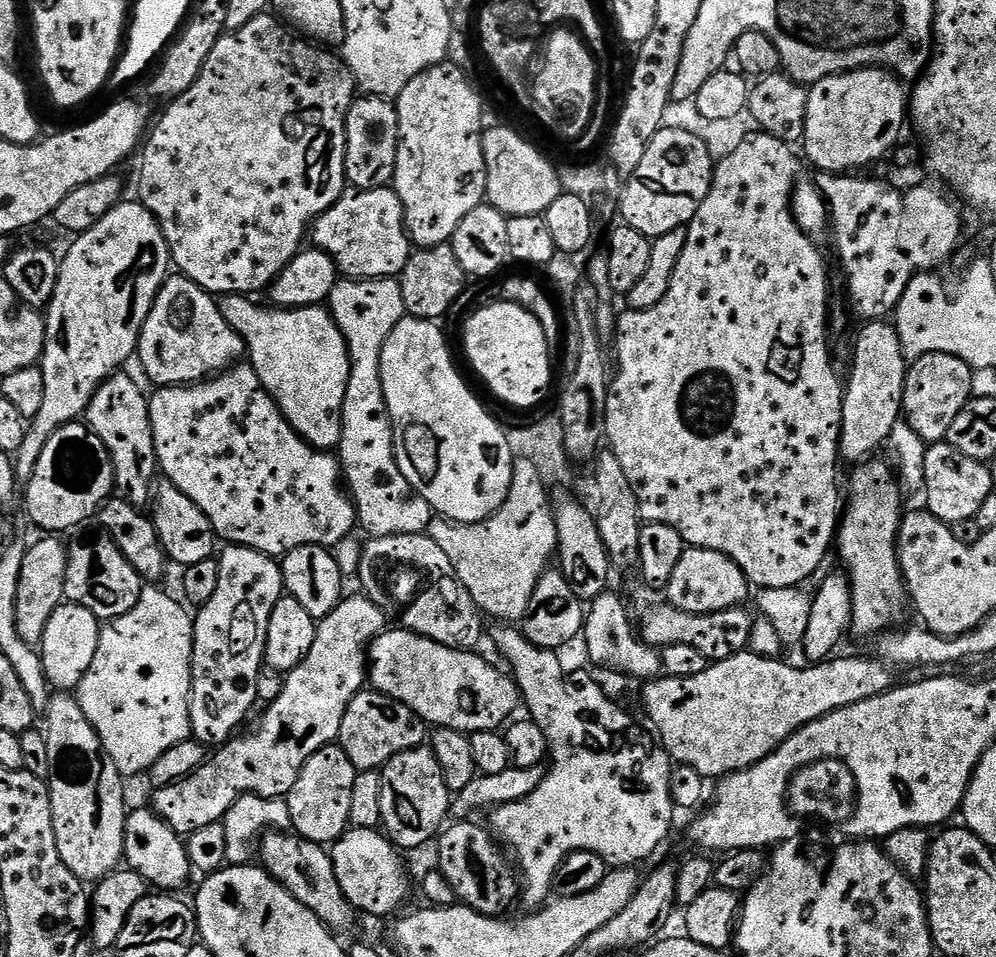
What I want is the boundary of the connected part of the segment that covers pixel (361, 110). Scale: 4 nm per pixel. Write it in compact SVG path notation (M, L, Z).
M361 95L353 99L346 122L346 158L344 175L353 189L365 192L387 188L396 174L396 159L400 145L400 119L396 105L383 96Z

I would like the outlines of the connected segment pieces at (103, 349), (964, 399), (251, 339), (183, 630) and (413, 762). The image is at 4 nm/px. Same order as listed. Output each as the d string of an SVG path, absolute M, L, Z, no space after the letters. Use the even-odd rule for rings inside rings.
M121 202L105 214L90 230L79 233L60 260L60 277L54 290L54 298L44 316L44 354L39 367L42 378L46 378L46 394L42 398L42 410L31 417L26 442L14 454L17 485L26 486L34 474L38 454L42 446L63 424L79 421L87 413L94 394L110 376L115 376L128 359L137 355L142 326L160 293L160 287L170 275L173 267L172 252L156 215L145 204Z
M930 353L909 363L902 416L928 446L947 441L954 418L958 418L969 400L973 399L973 373L971 366L954 354Z
M233 294L230 296L219 297L218 303L222 318L226 318L226 322L231 328L244 339L244 347L246 349L247 359L250 361L252 369L258 374L258 378L262 382L262 386L266 391L276 399L276 405L280 407L280 413L287 418L290 426L297 432L301 438L312 445L313 448L321 450L332 450L339 445L342 438L342 430L344 429L344 399L346 398L346 388L348 379L350 378L350 370L352 369L352 360L348 357L348 343L344 340L344 335L340 332L336 320L333 318L331 311L324 306L313 306L310 308L281 308L279 306L267 306L263 308L260 304L255 304L253 297L248 294Z
M160 586L141 587L138 602L117 620L109 620L100 629L98 654L90 662L90 670L82 678L74 695L80 701L88 720L96 727L104 748L114 766L125 778L147 773L178 742L192 736L190 702L192 701L192 625L189 609L167 596Z
M428 746L406 749L388 760L382 768L382 775L382 824L387 835L401 850L422 847L432 835L433 839L445 827L454 799L438 758Z

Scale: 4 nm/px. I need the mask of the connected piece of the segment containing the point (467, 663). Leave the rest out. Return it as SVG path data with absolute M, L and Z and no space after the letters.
M403 626L391 628L381 632L368 650L368 675L375 691L405 703L428 726L453 728L465 734L495 732L503 729L517 715L516 707L521 707L522 704L520 687L507 671L503 672L502 667L491 664L475 650L440 645L428 637L408 631Z

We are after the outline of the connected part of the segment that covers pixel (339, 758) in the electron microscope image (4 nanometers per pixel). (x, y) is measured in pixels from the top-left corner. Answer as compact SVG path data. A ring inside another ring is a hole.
M329 746L315 752L306 766L302 766L294 790L286 797L292 815L291 827L303 839L313 840L315 844L335 844L350 827L357 775L357 768L341 747Z

